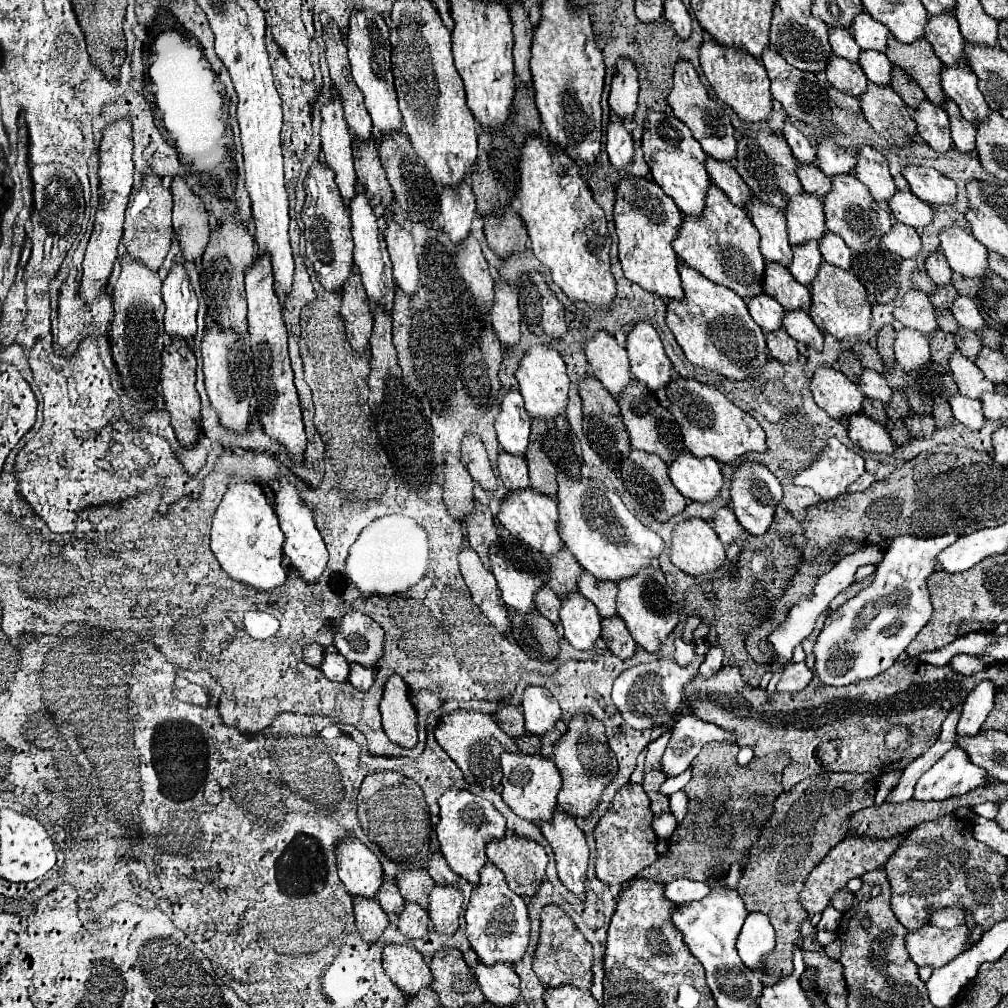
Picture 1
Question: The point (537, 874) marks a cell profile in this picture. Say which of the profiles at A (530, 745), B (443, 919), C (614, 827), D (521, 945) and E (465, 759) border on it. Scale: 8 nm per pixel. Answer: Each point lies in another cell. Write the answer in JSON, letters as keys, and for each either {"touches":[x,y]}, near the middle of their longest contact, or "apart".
{"A":"apart","B":"apart","C":"apart","D":{"touches":[505,879]},"E":"apart"}

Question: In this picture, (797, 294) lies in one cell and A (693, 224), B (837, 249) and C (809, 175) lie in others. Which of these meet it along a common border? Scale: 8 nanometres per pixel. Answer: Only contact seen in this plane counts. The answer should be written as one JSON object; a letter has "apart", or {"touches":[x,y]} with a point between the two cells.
{"A":{"touches":[764,276]},"B":"apart","C":"apart"}

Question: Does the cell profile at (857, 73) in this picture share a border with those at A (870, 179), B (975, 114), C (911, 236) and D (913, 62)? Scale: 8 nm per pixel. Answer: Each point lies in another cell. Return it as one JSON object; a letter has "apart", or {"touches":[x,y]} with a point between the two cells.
{"A":"apart","B":"apart","C":"apart","D":"apart"}

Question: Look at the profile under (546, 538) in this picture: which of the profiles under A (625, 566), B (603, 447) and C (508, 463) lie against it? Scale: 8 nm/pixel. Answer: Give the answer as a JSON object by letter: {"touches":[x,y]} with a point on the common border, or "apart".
{"A":{"touches":[559,524]},"B":"apart","C":{"touches":[519,490]}}

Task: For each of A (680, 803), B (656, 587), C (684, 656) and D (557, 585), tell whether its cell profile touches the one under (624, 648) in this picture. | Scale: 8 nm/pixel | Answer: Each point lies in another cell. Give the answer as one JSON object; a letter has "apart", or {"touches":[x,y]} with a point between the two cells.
{"A":"apart","B":{"touches":[628,629]},"C":"apart","D":"apart"}

